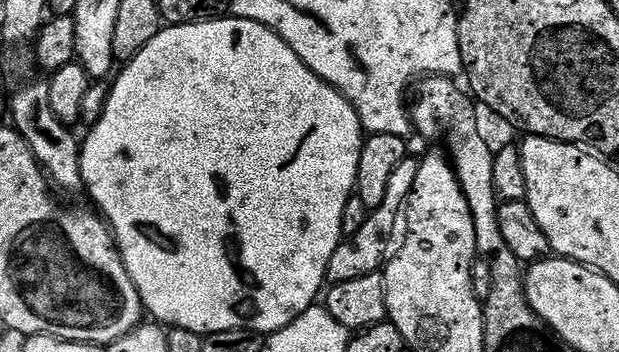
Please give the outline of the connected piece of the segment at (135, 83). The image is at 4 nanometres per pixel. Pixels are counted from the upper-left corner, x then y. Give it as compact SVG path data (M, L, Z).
M221 16L219 18L211 18L205 22L199 22L198 24L165 25L153 36L150 44L146 44L146 48L142 48L142 52L138 52L133 58L127 59L121 66L124 67L121 68L120 75L116 79L114 79L115 77L111 79L104 110L98 116L97 122L87 127L86 132L88 132L88 135L82 138L80 142L80 180L83 189L85 191L88 189L89 196L96 201L94 203L95 209L102 215L108 229L112 232L113 238L116 239L116 247L122 256L122 264L138 292L141 307L147 313L149 310L153 314L149 315L157 323L190 328L194 332L201 334L201 336L210 332L222 332L222 328L246 328L267 336L273 330L290 324L290 320L294 320L294 316L298 316L308 306L313 305L317 301L318 295L326 282L326 271L330 256L342 240L340 233L342 208L346 208L346 200L353 197L360 150L364 146L366 137L366 131L358 120L358 112L354 112L354 108L350 104L350 100L346 100L346 96L342 96L329 82L322 80L310 68L306 68L306 64L302 64L302 60L275 32L254 20L246 20L245 18Z

